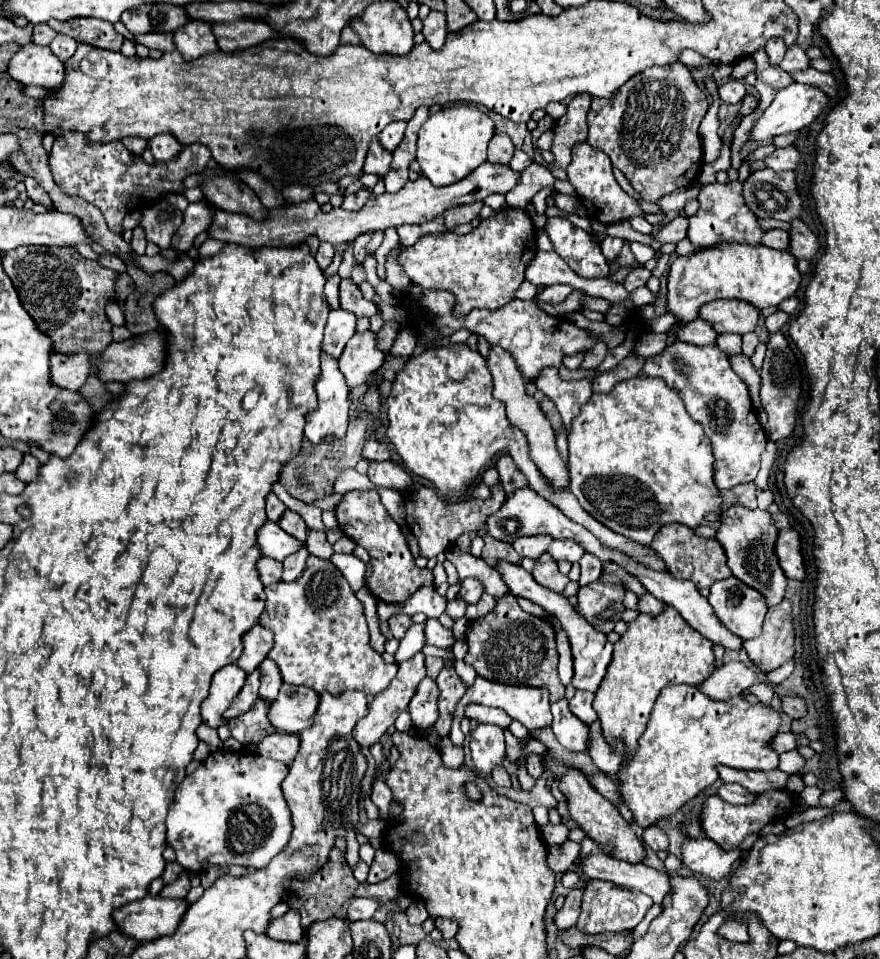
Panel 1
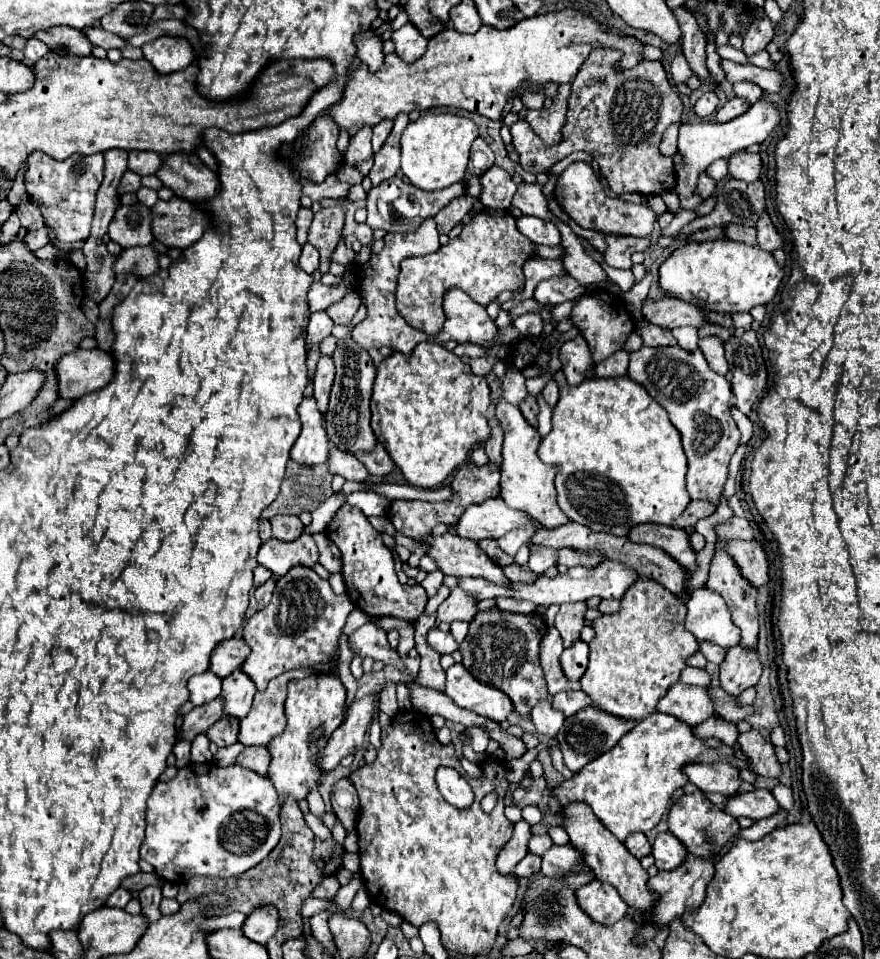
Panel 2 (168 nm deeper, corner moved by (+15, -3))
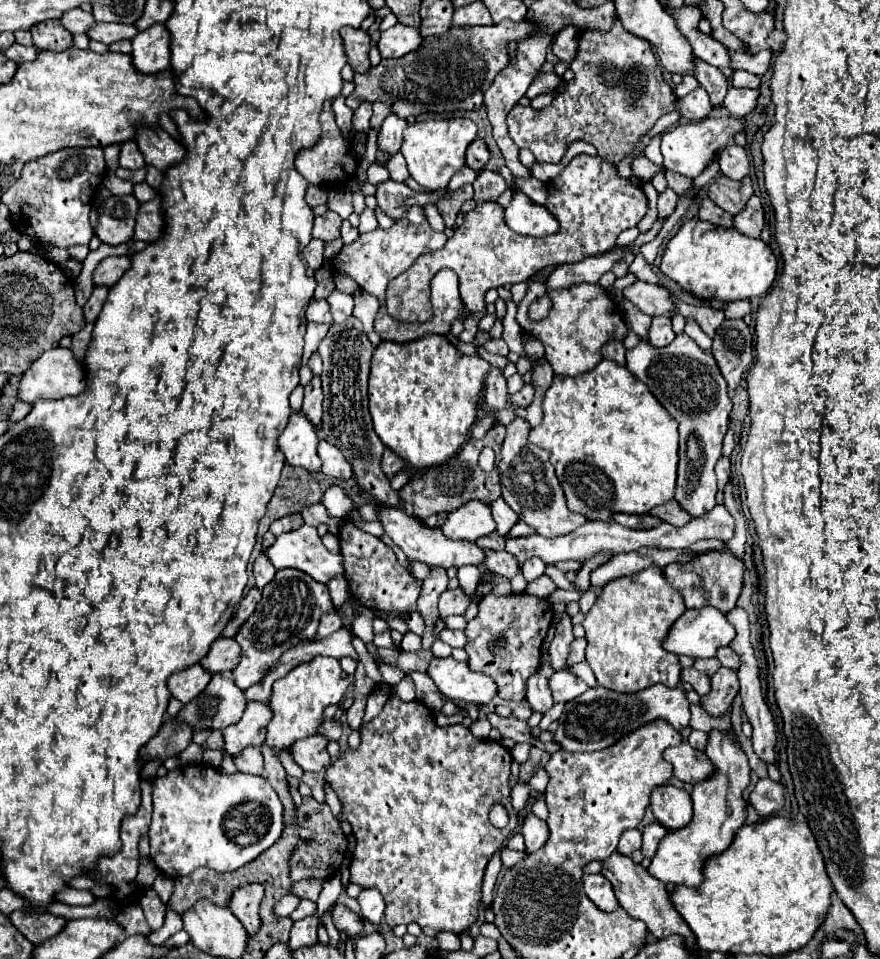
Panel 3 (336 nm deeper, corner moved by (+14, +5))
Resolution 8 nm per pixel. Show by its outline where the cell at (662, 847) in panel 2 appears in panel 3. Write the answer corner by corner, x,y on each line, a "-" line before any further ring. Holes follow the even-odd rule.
650,823
642,829
642,855
652,859
656,855
656,849
658,849
658,843
660,839
666,835
668,831
660,825
660,823

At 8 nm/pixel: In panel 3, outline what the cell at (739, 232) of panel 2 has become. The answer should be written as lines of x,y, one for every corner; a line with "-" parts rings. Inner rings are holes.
702,199
700,201
700,209
698,209
698,217
702,221
720,225
720,227
732,227
732,215
728,215
726,211
722,211
716,203
712,203
710,199

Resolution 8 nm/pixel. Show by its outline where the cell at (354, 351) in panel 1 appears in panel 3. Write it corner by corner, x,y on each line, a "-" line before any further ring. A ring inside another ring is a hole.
312,377
312,381
304,387
304,403
302,403
302,415
314,423
314,427
320,427
322,421
322,389
320,389
320,377

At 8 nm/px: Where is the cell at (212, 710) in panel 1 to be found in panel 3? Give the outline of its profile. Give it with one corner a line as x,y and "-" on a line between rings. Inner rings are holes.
196,663
194,667
188,667
186,671
176,671
176,675
168,679
168,691
172,693
174,699
188,703
198,695
198,691
202,691
208,685
210,677
212,675

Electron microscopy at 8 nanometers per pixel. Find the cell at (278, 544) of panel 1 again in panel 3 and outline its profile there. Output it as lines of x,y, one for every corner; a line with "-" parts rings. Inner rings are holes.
302,525
302,527
296,529
296,531
290,531
290,533
284,533
284,535
276,537
274,545
268,547
268,549
264,551
264,555
272,561
272,565
274,565
276,569
286,569
286,567
298,569
298,571
304,571
306,575
312,575
318,583
324,583
324,585
326,585
330,579
334,579
334,577
338,577
338,575
344,575
342,557
340,557
340,555
332,555
332,553
324,547
324,543
322,543
322,539
320,539
316,527
310,527
310,525

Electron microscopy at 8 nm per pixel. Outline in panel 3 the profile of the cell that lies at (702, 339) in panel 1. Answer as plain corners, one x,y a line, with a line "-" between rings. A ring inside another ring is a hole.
666,315
652,317
650,329
648,329
648,343
650,343
652,347
662,347
662,345
668,345
674,337
676,337
676,335
674,335
674,331
672,331
670,317
666,317

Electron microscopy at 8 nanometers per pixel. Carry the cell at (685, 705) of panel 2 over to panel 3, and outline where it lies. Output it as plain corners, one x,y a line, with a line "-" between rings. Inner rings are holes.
654,685
634,695
618,695
616,691
606,691
606,687
594,687
564,705
564,713
558,719
554,739
566,751
600,751
614,745
624,735
640,729
642,725
648,725
658,719
664,719
676,731
688,727
690,709
682,687
670,689
666,685

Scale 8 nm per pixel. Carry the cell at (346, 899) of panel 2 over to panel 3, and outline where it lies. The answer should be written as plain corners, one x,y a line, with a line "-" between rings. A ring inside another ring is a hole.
302,901
292,913
290,913
290,919
296,921
300,917
308,917
308,915
314,915
316,913
316,903
314,901

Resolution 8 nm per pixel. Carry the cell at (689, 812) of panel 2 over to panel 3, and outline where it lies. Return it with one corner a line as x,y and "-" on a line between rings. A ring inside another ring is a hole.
670,783
660,785
650,795
650,809
660,825
674,831
684,827
692,819
692,799
684,789

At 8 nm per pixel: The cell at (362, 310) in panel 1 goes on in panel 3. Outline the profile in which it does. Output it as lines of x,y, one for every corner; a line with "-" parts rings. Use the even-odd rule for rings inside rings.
334,289
334,293
328,297
328,303
330,303
330,311
332,311
336,323
342,323
352,315
352,307
354,307
352,295
346,295
346,293

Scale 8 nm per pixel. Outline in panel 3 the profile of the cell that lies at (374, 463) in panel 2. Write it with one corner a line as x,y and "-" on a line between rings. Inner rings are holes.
384,449
384,455
382,455
382,471
388,475
388,477
394,477
400,469
404,469
404,461
390,449

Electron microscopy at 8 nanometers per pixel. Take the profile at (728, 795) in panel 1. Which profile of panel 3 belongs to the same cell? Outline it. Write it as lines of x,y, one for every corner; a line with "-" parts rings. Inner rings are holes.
760,779
754,787
754,791
750,793
750,805
754,805
754,809
762,815
768,817
774,811
780,811
784,805
784,787
782,783
776,783
772,779

